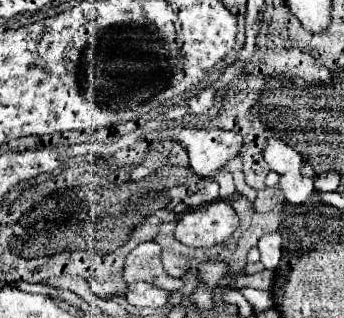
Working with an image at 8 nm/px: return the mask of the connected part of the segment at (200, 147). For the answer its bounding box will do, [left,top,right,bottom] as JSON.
[171,128,241,176]

